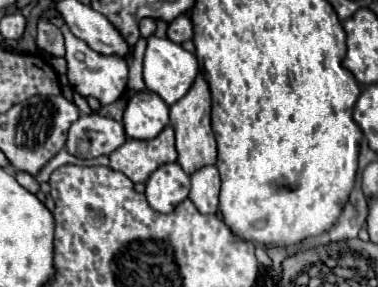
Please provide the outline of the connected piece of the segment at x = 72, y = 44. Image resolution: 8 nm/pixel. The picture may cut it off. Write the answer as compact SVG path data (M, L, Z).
M63 25L61 31L63 31L63 37L65 37L65 49L67 49L65 59L67 59L67 69L69 69L69 71L67 71L69 81L75 85L75 89L77 89L83 97L91 95L91 97L99 99L101 105L111 105L111 103L115 103L115 101L121 97L121 93L125 91L125 85L127 85L127 69L129 69L127 59L103 57L103 55L95 53L93 49L87 47L87 43L79 41L79 39L69 31L67 25Z

